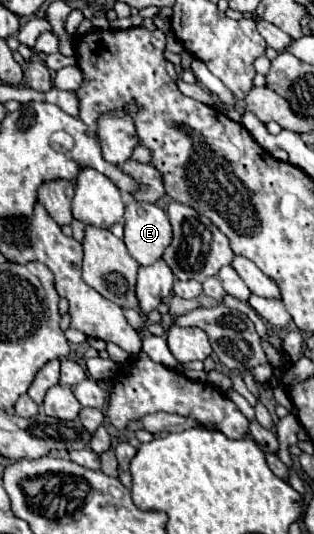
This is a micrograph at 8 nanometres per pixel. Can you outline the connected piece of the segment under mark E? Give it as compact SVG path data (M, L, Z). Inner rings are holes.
M129 201L125 209L125 245L139 265L153 265L171 245L167 213L155 203Z

